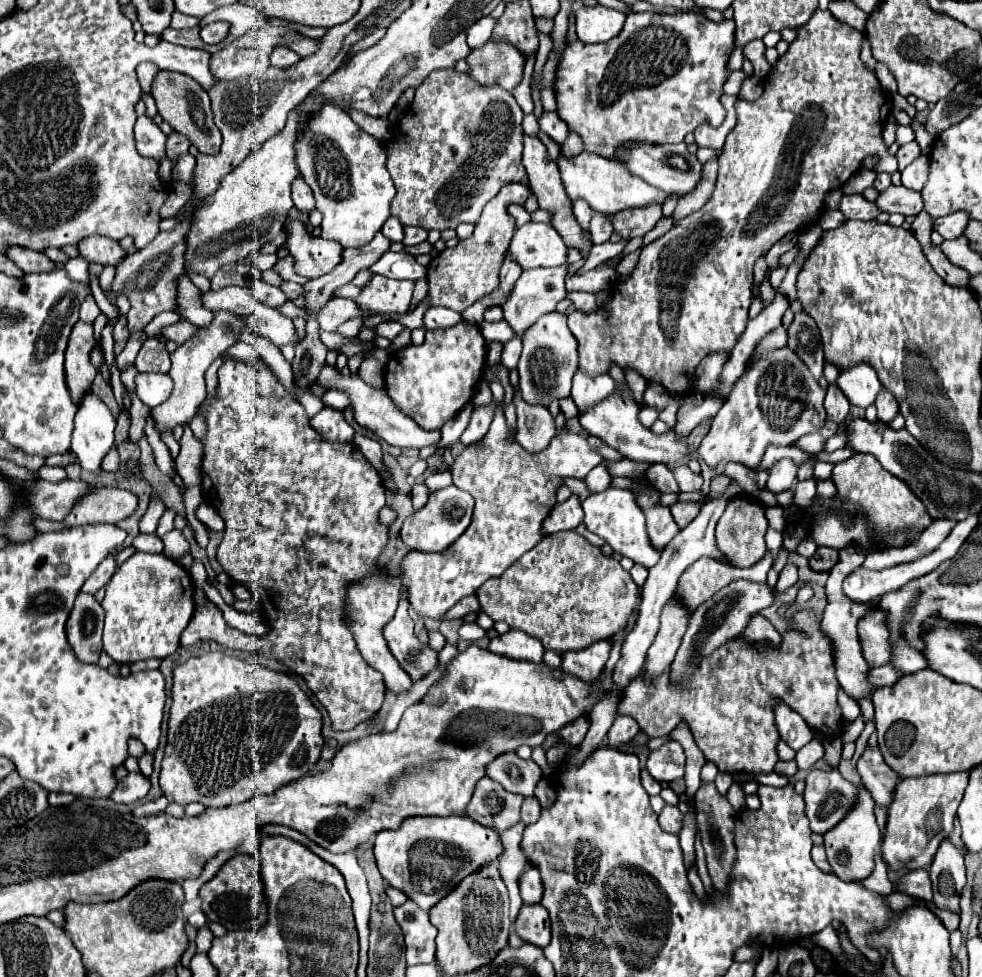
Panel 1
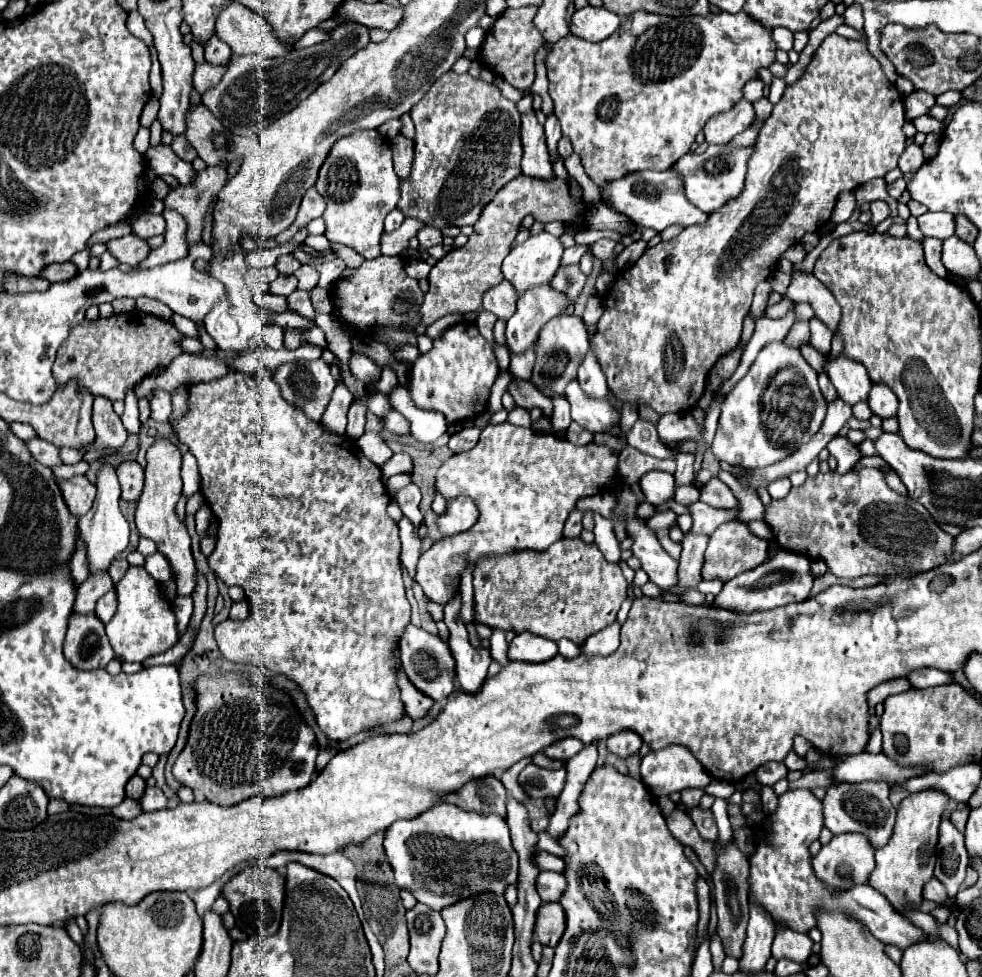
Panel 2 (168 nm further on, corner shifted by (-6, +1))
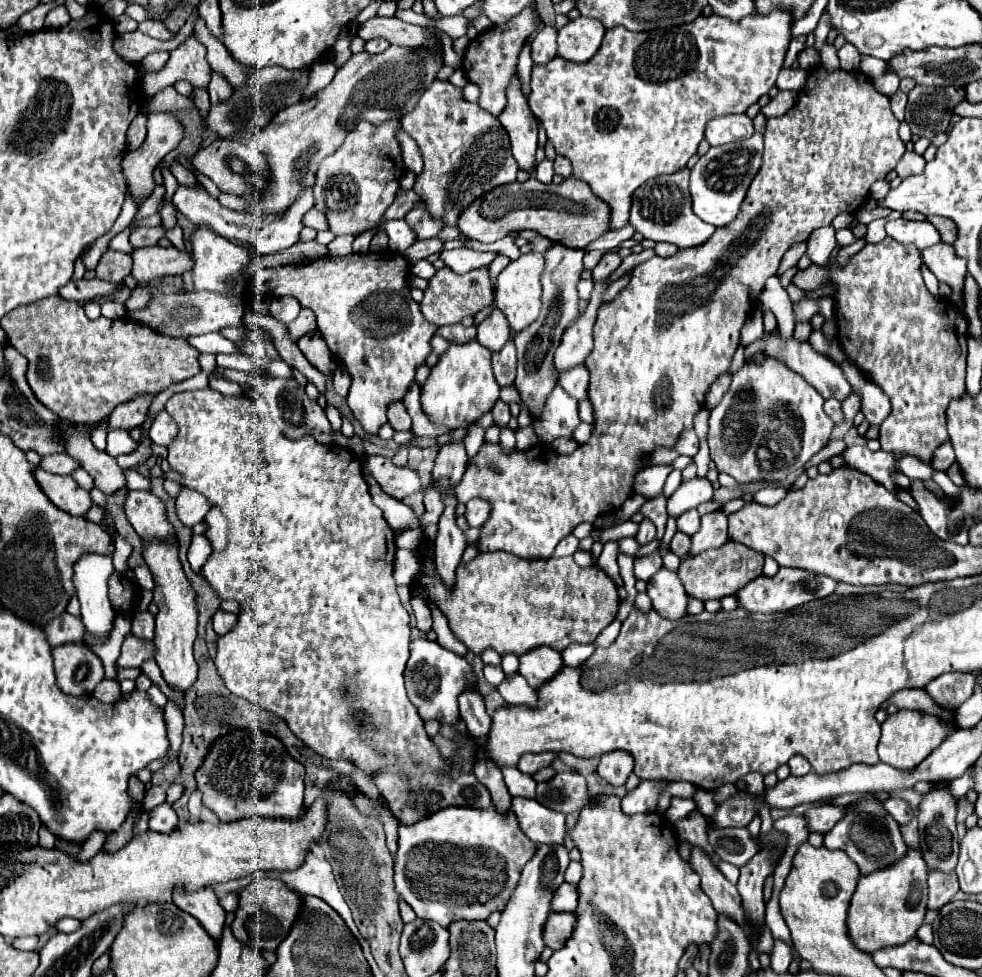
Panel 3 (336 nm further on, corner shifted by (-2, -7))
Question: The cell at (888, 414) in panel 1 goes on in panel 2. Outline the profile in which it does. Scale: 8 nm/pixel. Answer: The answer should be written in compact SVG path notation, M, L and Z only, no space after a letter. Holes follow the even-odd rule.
M874 384L868 396L870 410L880 418L892 418L898 410L898 398L886 384Z

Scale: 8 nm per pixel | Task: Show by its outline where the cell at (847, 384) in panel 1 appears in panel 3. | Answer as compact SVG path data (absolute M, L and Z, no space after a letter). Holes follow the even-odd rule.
M764 332L762 340L764 340L764 346L762 346L760 352L762 352L766 358L772 358L772 360L776 360L776 362L788 366L792 372L800 374L800 376L802 376L808 384L812 384L824 398L836 398L836 400L842 402L842 400L852 392L852 386L848 384L848 380L846 380L842 368L840 368L838 364L832 364L832 360L828 360L826 356L814 352L808 342L798 342L798 340L794 340L794 338L782 342L782 338L780 338L778 332L772 332L772 334L766 334L766 332Z

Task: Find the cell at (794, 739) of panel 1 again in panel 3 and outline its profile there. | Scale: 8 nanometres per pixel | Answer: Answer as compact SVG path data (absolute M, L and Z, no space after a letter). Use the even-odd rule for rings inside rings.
M792 756L790 762L788 762L788 766L790 766L790 774L792 776L804 776L804 774L810 772L810 764L802 756Z

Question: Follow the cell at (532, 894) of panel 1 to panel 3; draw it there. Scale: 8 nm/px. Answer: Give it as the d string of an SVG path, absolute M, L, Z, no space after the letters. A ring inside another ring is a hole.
M564 882L552 898L552 908L554 908L554 912L574 912L576 906L578 906L576 886Z

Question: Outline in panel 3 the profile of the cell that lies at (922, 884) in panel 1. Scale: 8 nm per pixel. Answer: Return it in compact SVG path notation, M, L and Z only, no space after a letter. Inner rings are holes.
M940 870L928 872L928 908L938 910L944 904L952 900L952 896L958 892L958 878L954 874L944 874Z

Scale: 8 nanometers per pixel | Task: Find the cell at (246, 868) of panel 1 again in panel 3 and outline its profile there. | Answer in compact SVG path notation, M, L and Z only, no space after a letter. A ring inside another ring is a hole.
M260 878L240 892L240 906L232 922L232 934L242 944L274 952L280 946L280 942L290 934L298 912L300 912L300 894L296 890L292 890L286 882L274 878Z

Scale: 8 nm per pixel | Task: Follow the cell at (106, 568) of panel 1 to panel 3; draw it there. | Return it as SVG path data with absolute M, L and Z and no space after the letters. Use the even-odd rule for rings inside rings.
M62 614L58 618L54 618L48 626L46 626L46 638L48 638L48 644L52 648L56 646L64 646L64 644L72 644L72 642L80 642L86 634L84 630L84 624L80 618L72 616L72 614Z

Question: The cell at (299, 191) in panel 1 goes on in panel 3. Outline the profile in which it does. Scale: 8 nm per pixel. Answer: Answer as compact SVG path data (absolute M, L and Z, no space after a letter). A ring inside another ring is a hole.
M312 208L306 216L304 216L304 226L310 226L314 230L328 230L328 220L326 220L326 214Z

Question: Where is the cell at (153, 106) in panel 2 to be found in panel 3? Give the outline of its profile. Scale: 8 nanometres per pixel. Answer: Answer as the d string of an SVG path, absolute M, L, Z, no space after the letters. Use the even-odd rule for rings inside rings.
M136 116L128 128L128 148L136 150L142 146L146 138L146 118L144 116Z

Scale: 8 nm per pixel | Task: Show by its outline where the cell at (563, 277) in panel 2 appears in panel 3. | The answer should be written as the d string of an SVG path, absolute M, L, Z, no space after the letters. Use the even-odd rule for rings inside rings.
M554 244L544 252L546 268L542 274L542 312L538 320L528 326L528 330L522 330L516 334L516 380L514 386L522 398L522 402L532 410L540 412L548 394L556 386L558 370L554 368L554 352L560 344L560 338L564 330L578 318L578 294L576 284L580 280L582 272L582 256L584 250L574 250L562 244Z

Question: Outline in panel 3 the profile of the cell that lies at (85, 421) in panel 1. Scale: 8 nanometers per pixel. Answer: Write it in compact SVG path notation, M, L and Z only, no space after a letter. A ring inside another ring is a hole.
M84 554L76 562L76 570L74 570L74 586L78 590L78 600L82 606L82 622L86 626L86 632L102 642L108 642L116 618L116 612L112 610L108 600L108 584L106 584L112 572L114 572L112 556L102 556L102 554Z

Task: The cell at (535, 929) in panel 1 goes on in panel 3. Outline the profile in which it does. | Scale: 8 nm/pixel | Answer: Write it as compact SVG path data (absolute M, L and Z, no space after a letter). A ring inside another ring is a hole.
M550 914L544 926L544 942L552 950L560 950L566 940L574 934L576 928L576 914Z

